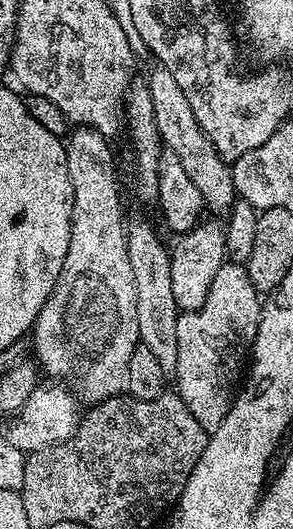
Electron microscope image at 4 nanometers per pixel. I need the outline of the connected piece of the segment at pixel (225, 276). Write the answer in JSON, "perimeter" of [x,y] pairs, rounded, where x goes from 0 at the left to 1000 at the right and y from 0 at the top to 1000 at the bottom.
{"perimeter":[[[778,493],[744,510],[693,582],[621,592],[604,605],[604,696],[590,711],[608,726],[597,733],[710,820],[754,805],[802,760],[870,648],[894,573],[840,501]]]}

